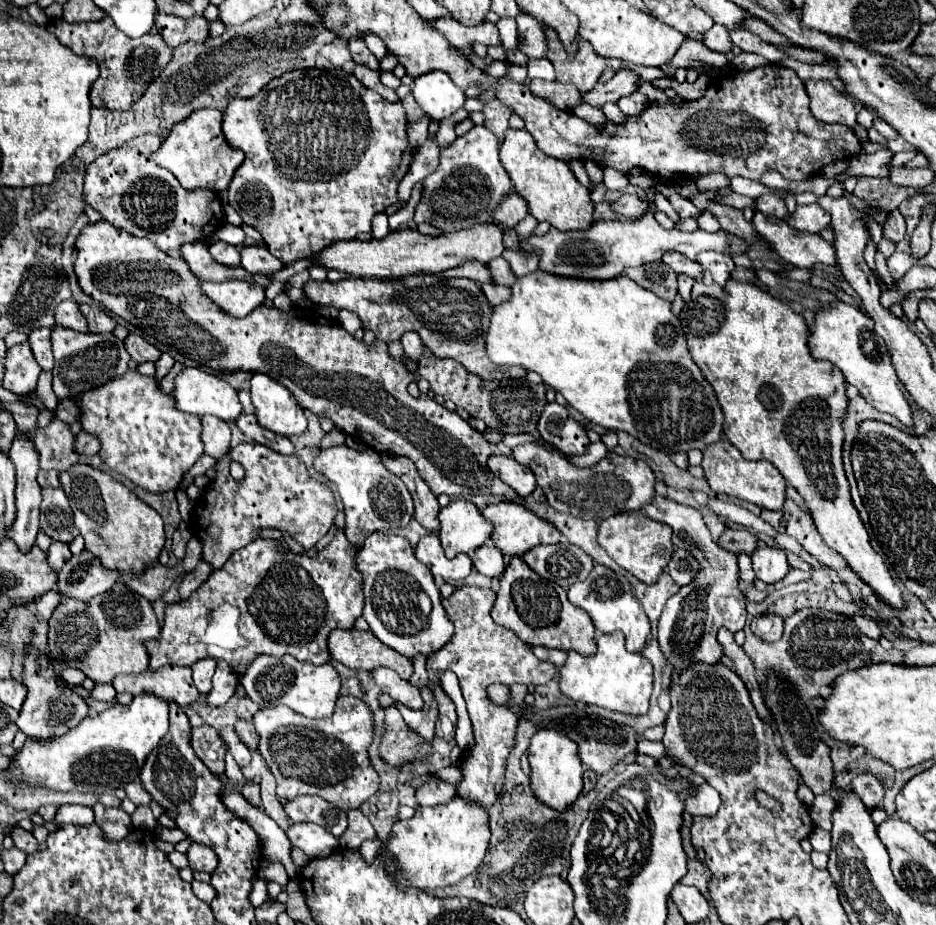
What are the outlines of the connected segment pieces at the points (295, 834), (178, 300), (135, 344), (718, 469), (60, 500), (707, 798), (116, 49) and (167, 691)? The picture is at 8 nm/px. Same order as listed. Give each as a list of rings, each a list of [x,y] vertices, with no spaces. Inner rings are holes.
[[[312,822],[290,824],[286,836],[292,842],[292,846],[300,848],[310,860],[326,858],[338,848],[338,838],[334,838],[322,826],[312,824]]]
[[[104,220],[84,226],[74,248],[78,254],[74,272],[82,292],[100,302],[112,314],[134,326],[138,324],[142,332],[156,338],[160,344],[174,348],[186,358],[212,368],[214,372],[248,370],[272,376],[294,394],[304,410],[330,418],[336,428],[344,430],[356,440],[362,438],[362,442],[374,446],[376,452],[390,452],[410,458],[434,494],[492,494],[518,500],[518,494],[488,470],[486,460],[492,454],[492,448],[480,432],[472,430],[464,418],[460,418],[456,412],[448,412],[442,404],[422,402],[420,398],[412,398],[406,392],[408,370],[388,356],[384,342],[376,340],[372,348],[368,348],[364,342],[358,342],[354,336],[350,336],[342,326],[326,320],[316,310],[306,306],[294,306],[294,312],[282,312],[262,304],[246,318],[226,316],[202,294],[198,278],[190,272],[182,258],[172,258],[158,250],[148,238],[136,238]]]
[[[128,334],[124,344],[126,344],[126,350],[136,364],[156,362],[160,358],[160,350],[156,346],[152,346],[150,342],[146,342],[144,338],[140,338],[138,334]]]
[[[720,440],[714,446],[708,446],[708,450],[704,450],[702,468],[704,468],[704,478],[708,480],[710,488],[716,494],[736,496],[740,500],[758,504],[768,510],[780,510],[784,504],[786,484],[784,484],[784,476],[776,470],[776,466],[768,460],[756,460],[756,462],[744,460],[740,450],[728,440]]]
[[[44,488],[40,506],[40,530],[58,542],[72,542],[78,536],[72,508],[62,488]]]
[[[702,784],[696,786],[692,790],[692,794],[684,796],[684,812],[688,812],[690,816],[712,816],[716,814],[720,806],[720,796],[716,794],[716,790],[710,784]]]
[[[104,16],[98,22],[80,22],[80,24],[52,20],[48,22],[48,30],[52,30],[58,36],[58,40],[64,46],[68,46],[74,54],[94,58],[98,62],[100,76],[90,90],[90,100],[94,108],[130,110],[132,102],[142,98],[152,78],[156,78],[164,70],[164,66],[168,66],[168,62],[172,60],[172,48],[160,38],[158,30],[150,30],[142,38],[128,38],[126,34],[120,34],[120,30],[108,16]]]
[[[164,666],[158,672],[146,670],[138,676],[116,676],[112,686],[118,694],[156,694],[158,698],[172,698],[180,706],[190,706],[200,696],[194,682],[192,682],[192,670],[186,666]]]

